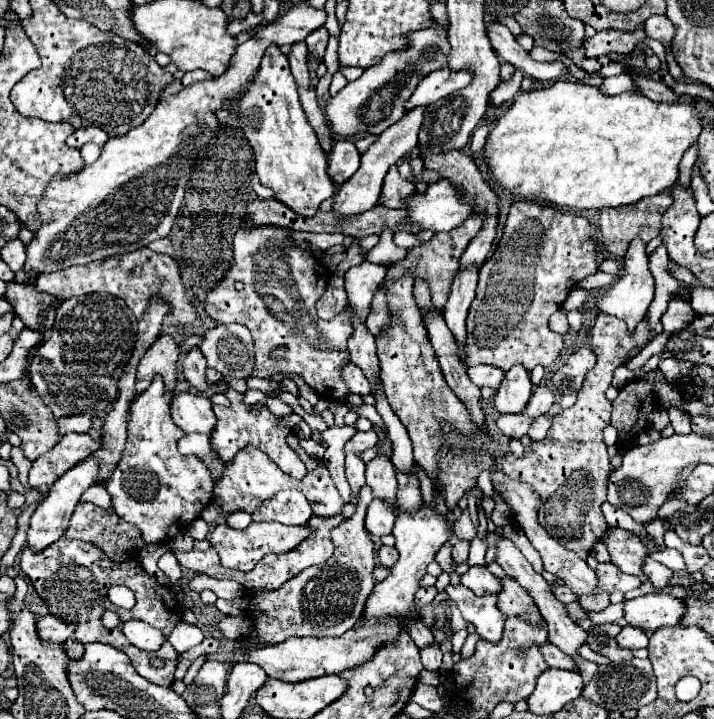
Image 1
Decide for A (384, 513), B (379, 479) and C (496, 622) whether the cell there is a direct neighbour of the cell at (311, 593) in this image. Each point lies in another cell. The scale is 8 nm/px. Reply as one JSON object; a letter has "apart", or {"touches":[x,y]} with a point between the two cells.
{"A":{"touches":[364,521]},"B":{"touches":[370,489]},"C":"apart"}

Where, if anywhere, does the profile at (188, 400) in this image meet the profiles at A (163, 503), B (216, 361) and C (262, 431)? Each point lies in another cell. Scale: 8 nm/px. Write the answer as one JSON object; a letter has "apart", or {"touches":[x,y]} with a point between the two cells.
{"A":{"touches":[171,416]},"B":"apart","C":{"touches":[216,419]}}

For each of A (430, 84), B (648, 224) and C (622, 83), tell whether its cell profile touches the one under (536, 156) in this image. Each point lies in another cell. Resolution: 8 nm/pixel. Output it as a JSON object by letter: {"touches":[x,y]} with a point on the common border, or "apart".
{"A":"apart","B":{"touches":[635,202]},"C":{"touches":[615,94]}}

